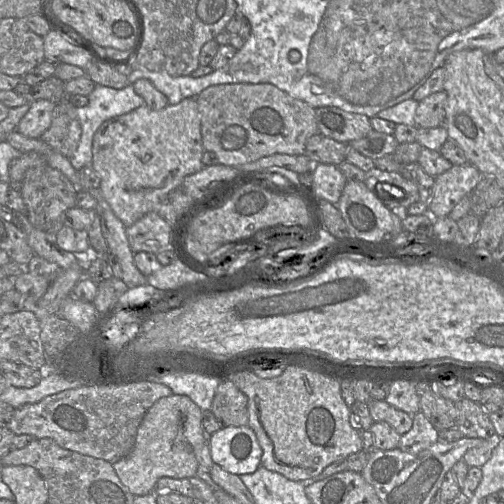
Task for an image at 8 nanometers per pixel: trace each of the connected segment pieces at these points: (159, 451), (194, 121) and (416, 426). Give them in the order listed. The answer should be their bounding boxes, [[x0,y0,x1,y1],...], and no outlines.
[[112,394,207,496],[91,98,204,227],[398,411,439,454]]

